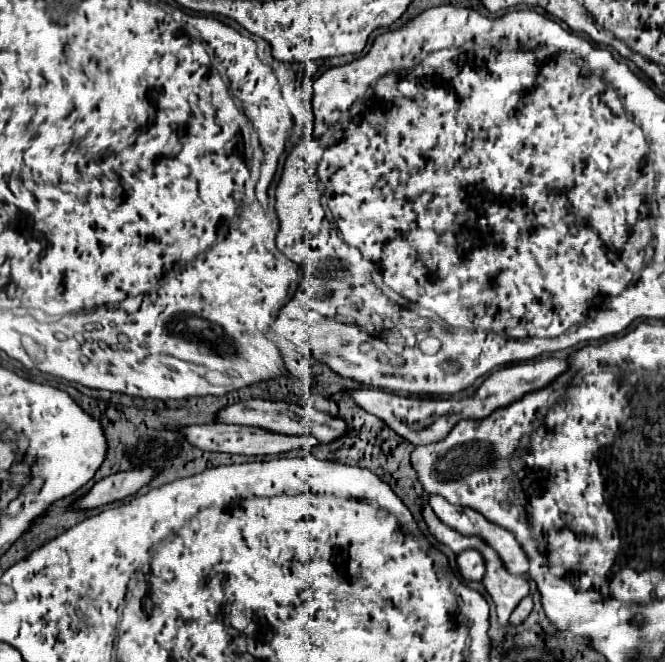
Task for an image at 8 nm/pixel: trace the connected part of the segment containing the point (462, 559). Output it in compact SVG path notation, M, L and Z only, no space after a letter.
M468 549L456 557L456 565L460 575L466 581L482 581L484 577L484 559L480 559L480 553L474 549Z

